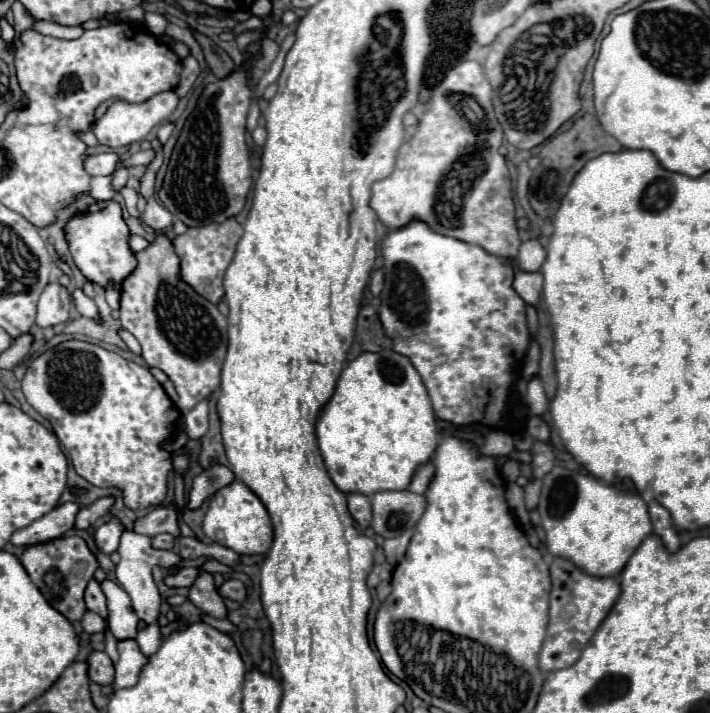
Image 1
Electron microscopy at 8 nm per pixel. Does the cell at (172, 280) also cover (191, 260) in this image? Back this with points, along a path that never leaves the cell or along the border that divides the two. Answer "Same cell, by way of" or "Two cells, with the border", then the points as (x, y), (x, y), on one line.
Two cells, with the border (173, 242), (175, 252), (180, 258), (182, 279), (189, 283), (200, 295), (217, 304)

